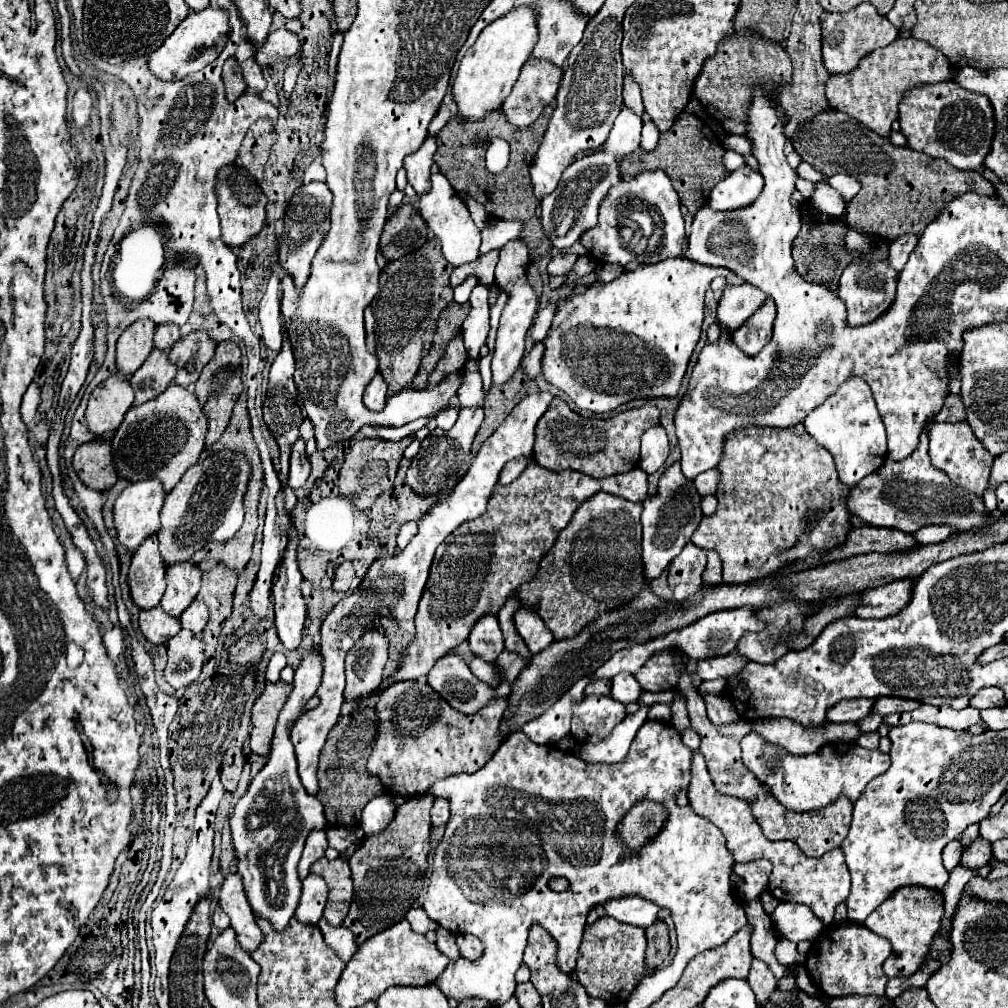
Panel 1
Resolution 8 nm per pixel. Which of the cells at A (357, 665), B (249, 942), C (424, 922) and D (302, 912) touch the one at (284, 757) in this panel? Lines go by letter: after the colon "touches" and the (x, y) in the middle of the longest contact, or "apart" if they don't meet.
A: apart
B: touches (246, 895)
C: apart
D: touches (299, 898)

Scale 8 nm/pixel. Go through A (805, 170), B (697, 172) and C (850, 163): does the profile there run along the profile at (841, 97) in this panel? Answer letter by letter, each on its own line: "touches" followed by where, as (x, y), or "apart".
A: apart
B: apart
C: touches (859, 121)

